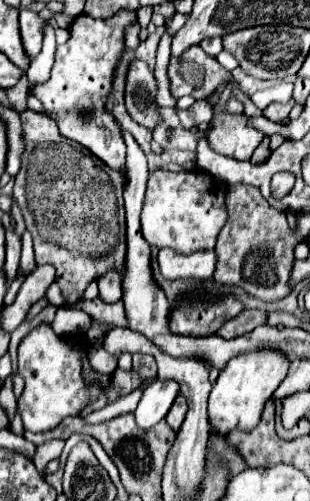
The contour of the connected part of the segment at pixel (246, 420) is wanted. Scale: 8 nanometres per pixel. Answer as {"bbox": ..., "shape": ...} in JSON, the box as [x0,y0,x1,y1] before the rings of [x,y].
{"bbox":[208,351,288,437],"shape":[[[256,351],[256,353],[240,353],[238,357],[230,359],[228,365],[220,371],[210,397],[208,397],[208,421],[210,427],[220,435],[226,437],[230,431],[244,429],[250,431],[260,423],[264,403],[272,397],[272,393],[282,383],[284,375],[288,373],[288,359],[280,355],[280,351]]]}

